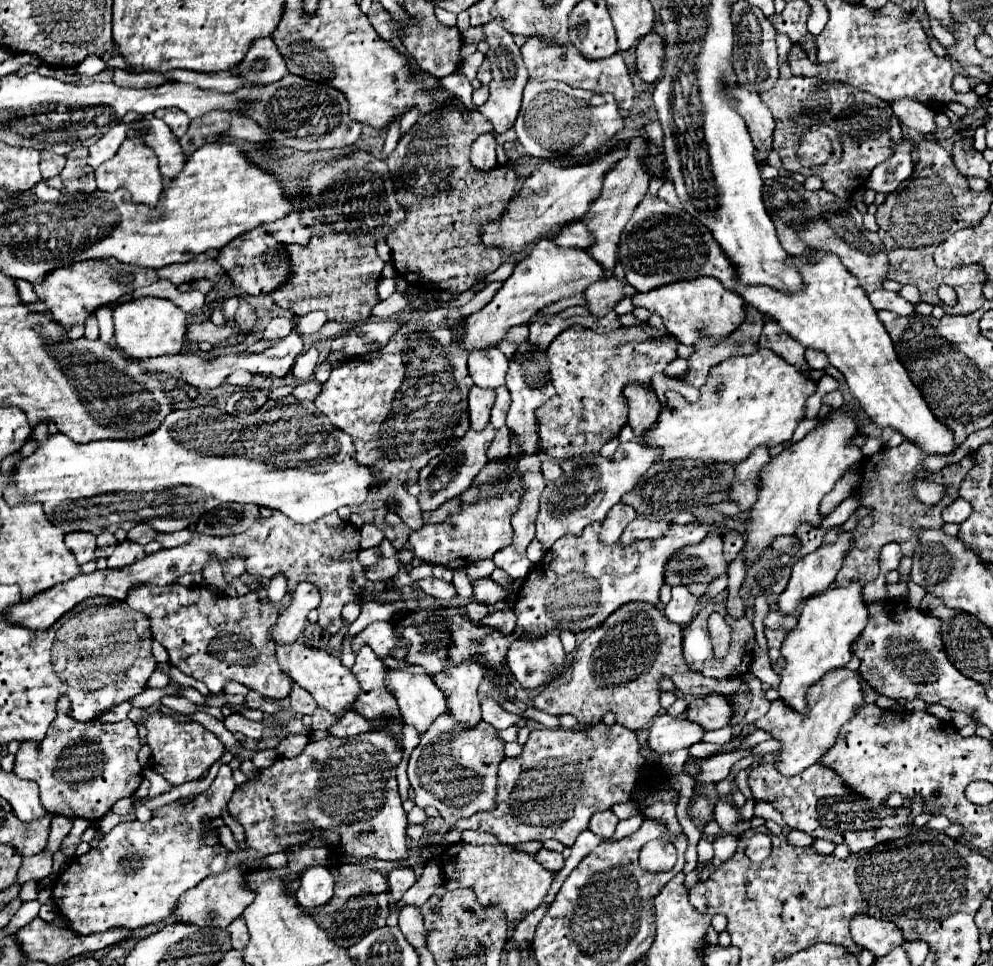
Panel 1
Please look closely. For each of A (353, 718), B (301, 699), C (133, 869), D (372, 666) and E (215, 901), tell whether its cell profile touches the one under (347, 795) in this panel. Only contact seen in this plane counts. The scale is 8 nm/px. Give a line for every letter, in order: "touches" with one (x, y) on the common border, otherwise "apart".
A: touches (352, 736)
B: apart
C: touches (230, 798)
D: touches (391, 736)
E: apart

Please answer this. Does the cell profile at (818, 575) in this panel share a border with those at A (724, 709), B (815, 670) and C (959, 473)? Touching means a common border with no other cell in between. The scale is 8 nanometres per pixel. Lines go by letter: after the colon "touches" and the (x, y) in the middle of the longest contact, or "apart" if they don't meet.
A: apart
B: touches (812, 595)
C: touches (844, 559)

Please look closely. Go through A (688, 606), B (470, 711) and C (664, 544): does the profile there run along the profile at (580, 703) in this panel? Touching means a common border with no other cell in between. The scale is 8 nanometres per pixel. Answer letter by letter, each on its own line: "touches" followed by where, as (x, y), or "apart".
A: touches (668, 619)
B: apart
C: touches (623, 605)

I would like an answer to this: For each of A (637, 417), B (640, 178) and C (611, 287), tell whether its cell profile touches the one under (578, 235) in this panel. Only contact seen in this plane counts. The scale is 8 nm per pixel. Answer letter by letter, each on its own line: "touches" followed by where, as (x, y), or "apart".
A: apart
B: touches (590, 233)
C: apart

